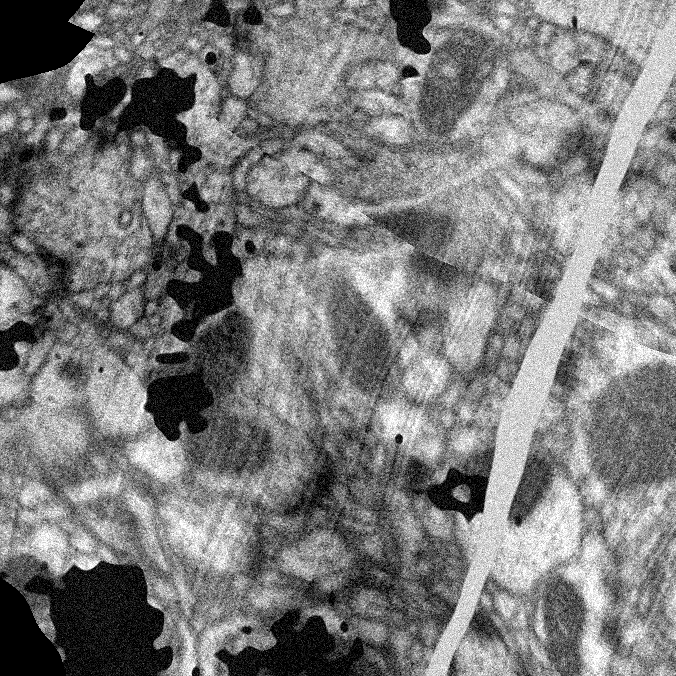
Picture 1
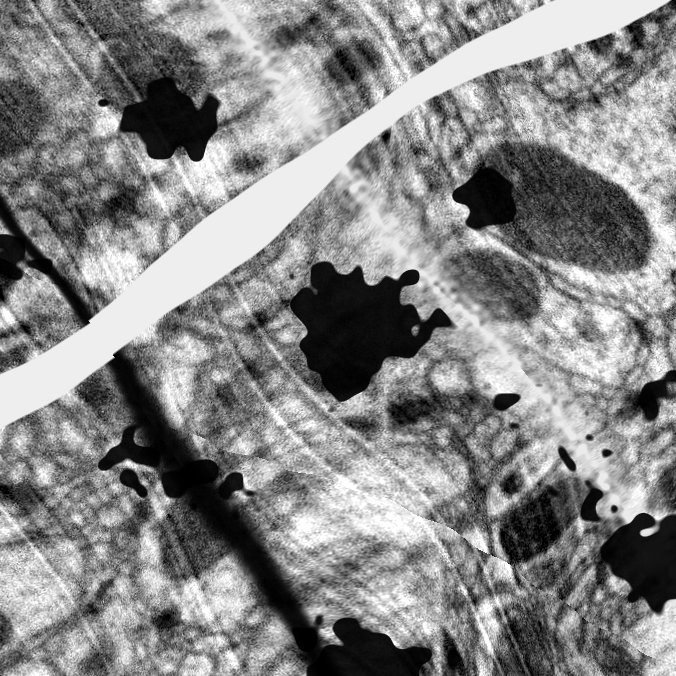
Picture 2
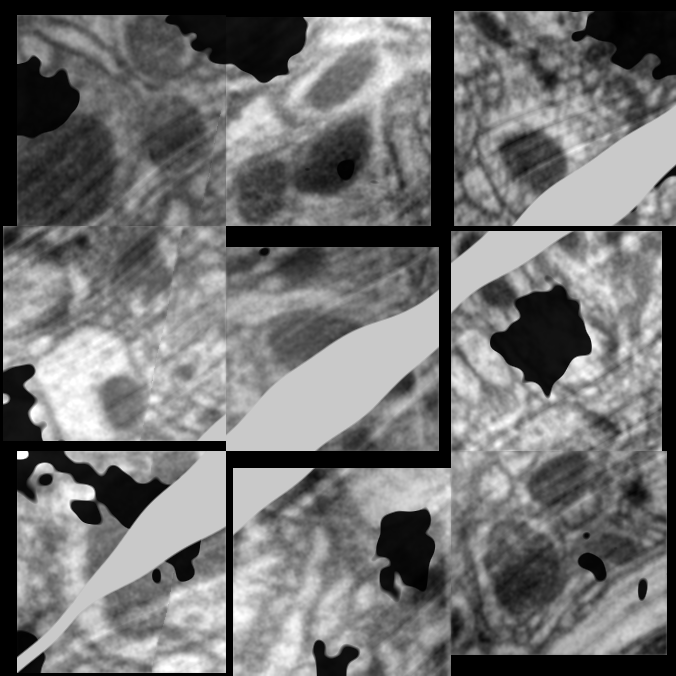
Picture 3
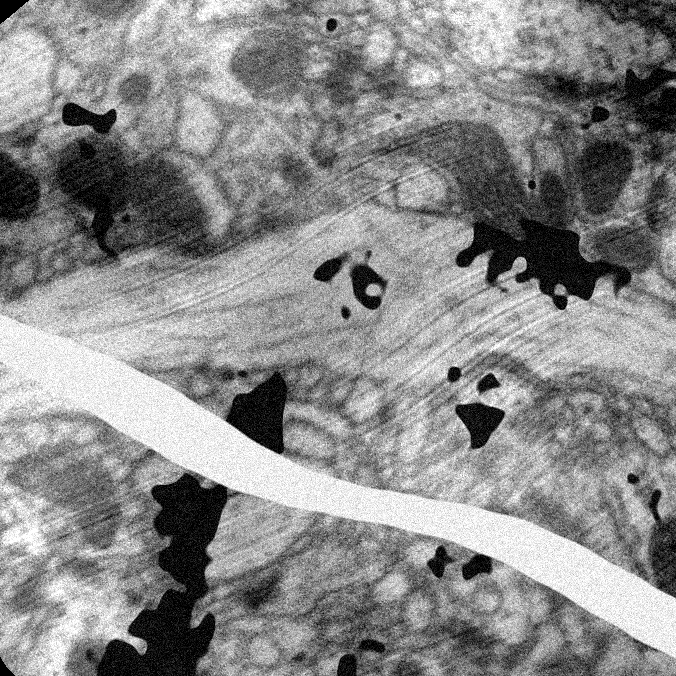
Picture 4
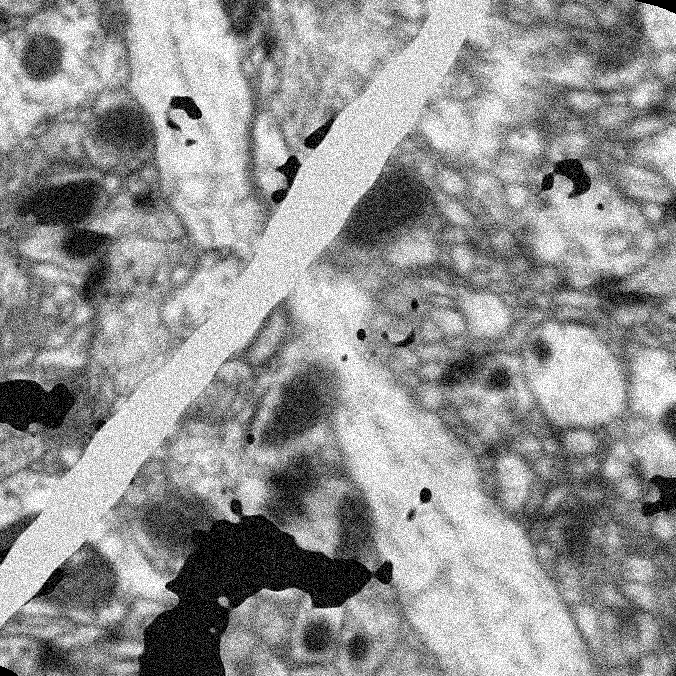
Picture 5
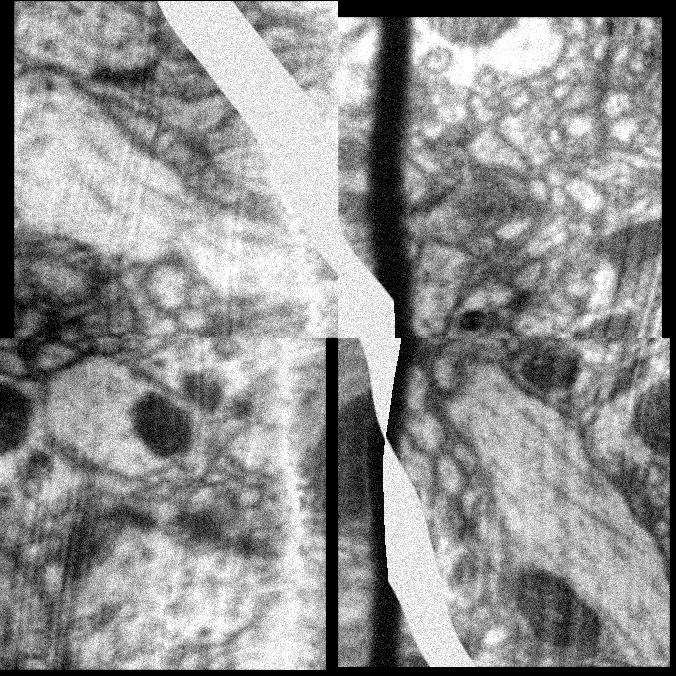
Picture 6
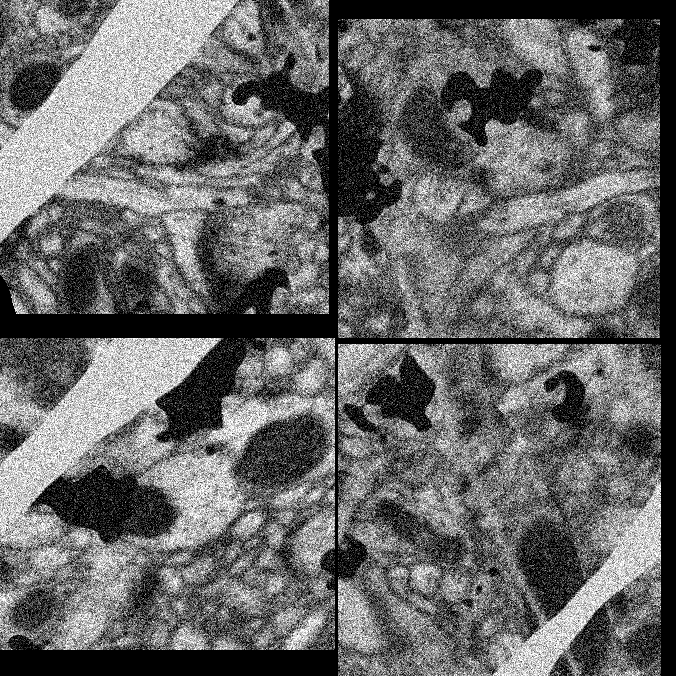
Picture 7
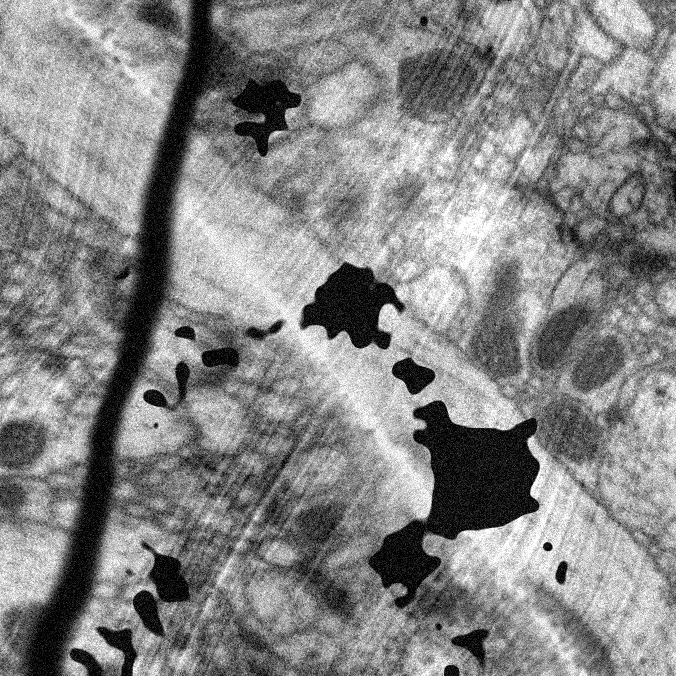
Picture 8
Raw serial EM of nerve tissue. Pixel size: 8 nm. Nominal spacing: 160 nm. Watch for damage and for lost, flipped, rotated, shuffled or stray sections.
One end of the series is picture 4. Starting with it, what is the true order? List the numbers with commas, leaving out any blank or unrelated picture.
4, 8, 5, 6, 7, 1, 3, 2

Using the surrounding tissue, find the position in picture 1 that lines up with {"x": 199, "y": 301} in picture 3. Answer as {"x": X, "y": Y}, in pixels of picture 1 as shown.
{"x": 400, "y": 463}

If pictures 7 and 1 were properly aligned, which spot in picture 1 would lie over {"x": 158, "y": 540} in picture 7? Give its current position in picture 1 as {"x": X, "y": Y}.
{"x": 463, "y": 492}

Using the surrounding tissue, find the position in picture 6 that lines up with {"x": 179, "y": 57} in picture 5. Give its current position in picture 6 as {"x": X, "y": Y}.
{"x": 540, "y": 471}

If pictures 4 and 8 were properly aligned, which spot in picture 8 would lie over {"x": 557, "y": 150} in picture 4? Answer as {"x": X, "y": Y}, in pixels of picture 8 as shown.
{"x": 578, "y": 314}

